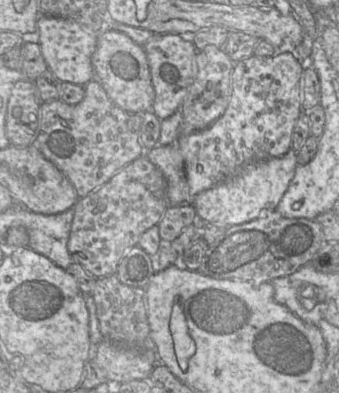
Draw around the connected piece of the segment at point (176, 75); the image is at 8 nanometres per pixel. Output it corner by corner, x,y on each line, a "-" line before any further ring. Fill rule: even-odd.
154,34
143,46
147,56
151,80
155,91
155,99
150,111
162,121
172,116
180,109
188,90
196,76
196,53
197,50
192,42
184,40
179,34

